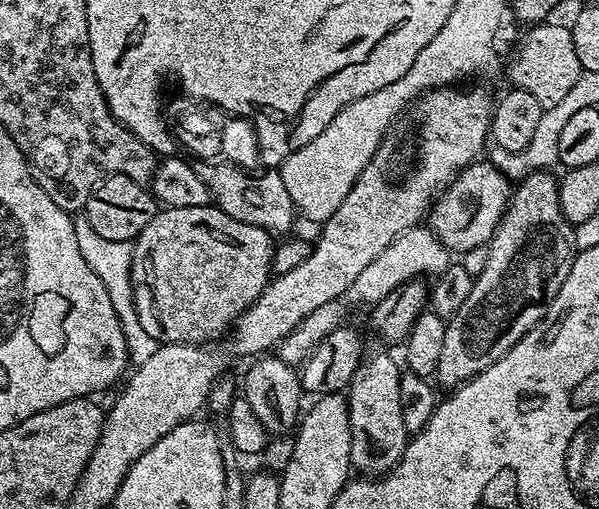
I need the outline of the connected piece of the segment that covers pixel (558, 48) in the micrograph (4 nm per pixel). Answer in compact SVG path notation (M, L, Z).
M546 21L530 28L519 53L516 55L509 75L516 90L531 93L543 109L557 105L575 85L583 70L583 64L572 33L563 25Z

